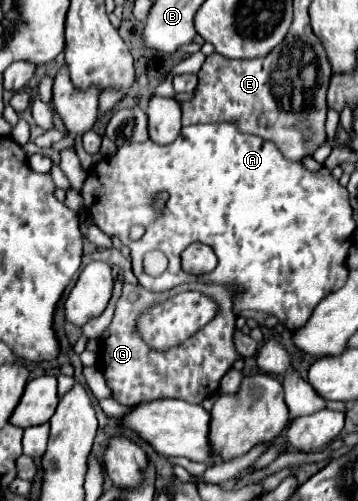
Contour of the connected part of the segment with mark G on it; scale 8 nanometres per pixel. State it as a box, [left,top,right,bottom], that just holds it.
[100,283,240,405]

